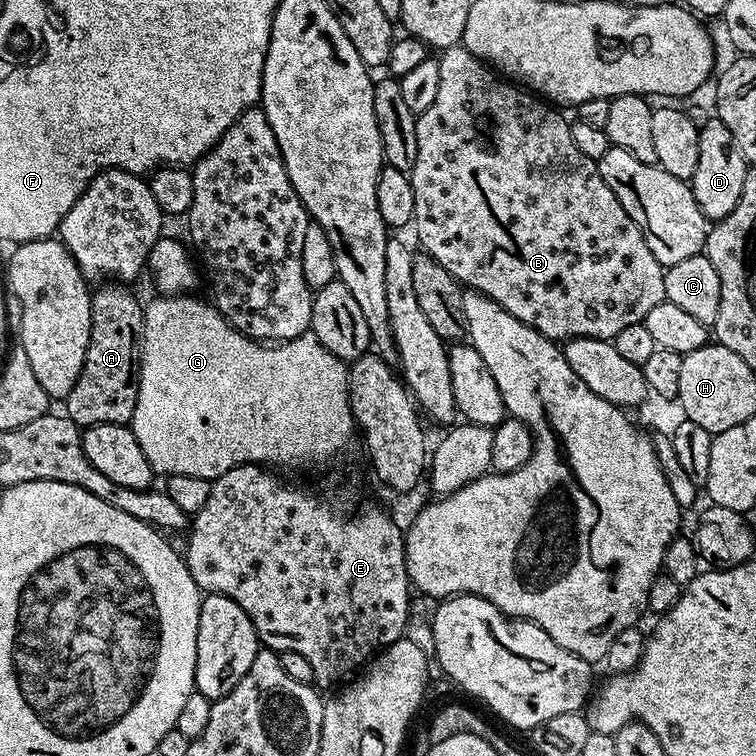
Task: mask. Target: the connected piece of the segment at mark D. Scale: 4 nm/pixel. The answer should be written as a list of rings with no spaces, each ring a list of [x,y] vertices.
[[[710,118],[704,124],[699,125],[699,130],[698,166],[694,166],[690,187],[704,217],[710,222],[715,222],[726,218],[726,214],[730,214],[730,210],[738,206],[750,165],[745,160],[742,150],[738,150],[734,142],[734,134],[726,130],[721,120]]]

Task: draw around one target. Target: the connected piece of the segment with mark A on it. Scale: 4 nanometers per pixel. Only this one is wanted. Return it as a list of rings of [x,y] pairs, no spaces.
[[[104,282],[100,289],[92,292],[92,305],[90,306],[90,342],[86,346],[86,358],[82,362],[82,370],[78,374],[78,382],[74,382],[74,390],[66,397],[66,415],[81,429],[99,424],[131,425],[132,415],[138,402],[140,389],[140,350],[142,347],[142,333],[144,331],[145,305],[136,301],[131,287],[120,282]]]

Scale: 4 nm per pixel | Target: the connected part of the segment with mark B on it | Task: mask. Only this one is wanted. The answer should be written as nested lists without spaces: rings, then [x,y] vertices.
[[[462,46],[443,49],[438,59],[440,61],[438,94],[431,106],[417,115],[418,158],[414,158],[414,166],[410,173],[414,190],[412,219],[416,236],[424,247],[421,249],[430,258],[434,258],[438,266],[450,270],[453,278],[460,281],[465,289],[489,296],[491,300],[498,302],[498,306],[514,314],[518,322],[538,330],[538,334],[553,342],[567,342],[576,336],[611,340],[618,334],[618,330],[644,321],[646,314],[650,314],[651,308],[658,306],[665,299],[665,265],[660,264],[658,258],[654,258],[650,246],[646,246],[646,238],[642,230],[636,225],[634,218],[630,218],[630,214],[622,210],[622,202],[618,202],[614,190],[610,190],[610,186],[602,182],[597,161],[582,154],[574,144],[574,139],[571,137],[571,123],[568,120],[564,121],[564,116],[560,113],[563,111],[557,110],[551,103],[545,102],[531,91],[501,78],[489,65],[474,54],[470,54]]]

